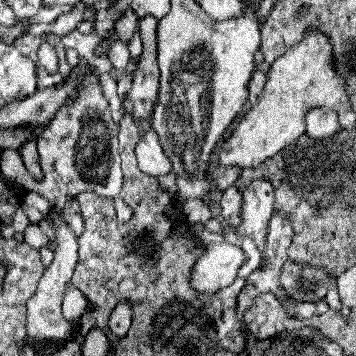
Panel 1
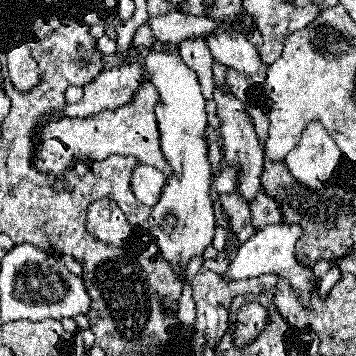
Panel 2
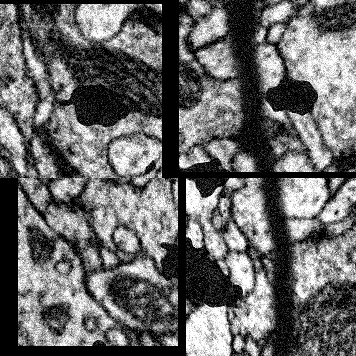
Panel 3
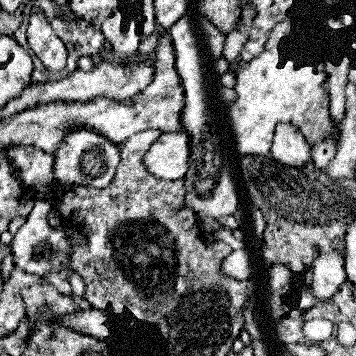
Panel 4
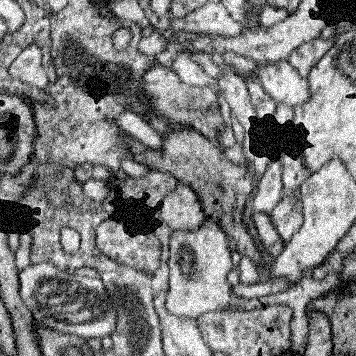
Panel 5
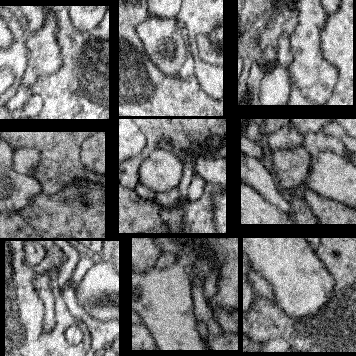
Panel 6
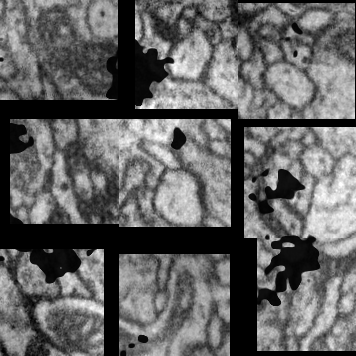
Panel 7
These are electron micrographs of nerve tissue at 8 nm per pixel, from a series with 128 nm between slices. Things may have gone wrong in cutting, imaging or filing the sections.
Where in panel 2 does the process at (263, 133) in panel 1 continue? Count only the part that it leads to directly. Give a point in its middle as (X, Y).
(314, 81)

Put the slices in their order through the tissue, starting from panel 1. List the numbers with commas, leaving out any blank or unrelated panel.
1, 4, 2, 5, 7, 3, 6

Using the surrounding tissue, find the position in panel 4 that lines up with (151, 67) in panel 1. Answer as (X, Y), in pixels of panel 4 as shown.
(162, 70)

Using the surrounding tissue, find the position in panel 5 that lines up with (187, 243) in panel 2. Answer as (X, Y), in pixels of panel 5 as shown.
(202, 267)

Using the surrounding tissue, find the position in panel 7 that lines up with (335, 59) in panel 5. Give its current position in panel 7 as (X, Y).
(318, 51)

